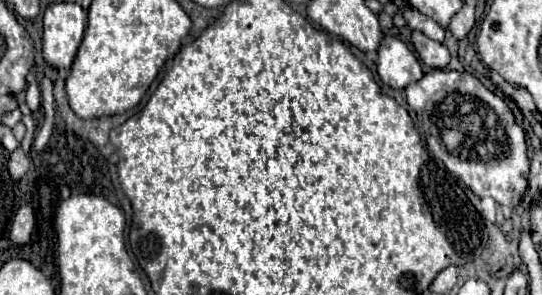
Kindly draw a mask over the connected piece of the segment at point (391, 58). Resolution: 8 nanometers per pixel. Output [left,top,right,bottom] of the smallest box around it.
[377,35,423,89]

